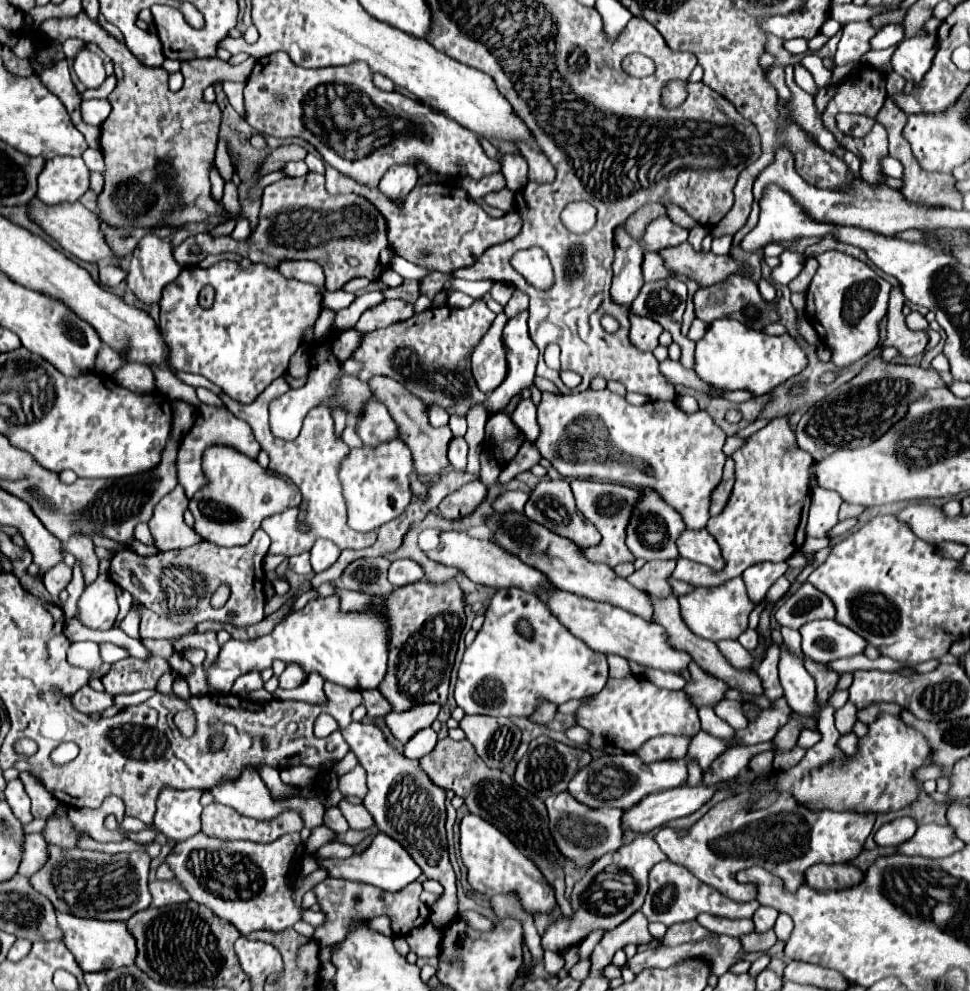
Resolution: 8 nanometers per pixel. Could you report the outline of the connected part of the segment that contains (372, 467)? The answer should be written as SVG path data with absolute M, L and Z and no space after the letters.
M403 440L381 444L379 448L363 446L359 450L351 450L347 460L341 464L343 494L347 496L349 508L349 526L357 532L371 532L395 520L411 502L411 488L409 488L411 472L413 472L411 450Z

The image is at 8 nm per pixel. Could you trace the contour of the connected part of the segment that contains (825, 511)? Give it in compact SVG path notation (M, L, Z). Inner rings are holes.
M821 486L813 488L813 502L809 510L809 524L807 524L807 536L825 538L827 532L837 524L837 512L843 500L839 500L839 494Z

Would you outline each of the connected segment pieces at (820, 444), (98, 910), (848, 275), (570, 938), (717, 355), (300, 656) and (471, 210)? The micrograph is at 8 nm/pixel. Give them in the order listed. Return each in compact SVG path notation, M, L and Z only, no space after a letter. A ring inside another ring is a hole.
M881 352L867 362L867 366L847 384L833 390L829 396L811 406L797 424L795 436L799 448L809 452L815 460L829 456L839 448L859 448L879 438L891 424L907 414L907 406L917 400L927 388L941 388L943 380L935 370L925 370L907 364L883 362Z
M49 846L49 858L41 870L31 876L31 886L49 898L59 912L71 912L79 918L125 922L129 916L151 904L147 886L149 864L151 856L145 850L105 854L83 848L63 850L59 846Z
M825 252L819 258L819 270L807 290L807 320L817 330L823 344L829 344L833 350L833 364L837 368L847 368L849 364L857 362L865 354L869 354L879 342L879 320L887 314L887 300L889 300L889 282L879 278L865 262L855 260L843 252Z
M639 834L631 844L623 846L621 852L599 858L573 888L571 906L575 914L571 918L563 916L559 922L547 928L541 938L543 950L563 952L569 946L583 942L585 936L593 930L613 930L615 926L625 922L635 914L635 910L643 906L645 894L649 890L649 870L663 860L667 860L667 856L663 856L657 842L645 834Z
M733 318L711 322L701 340L695 342L695 374L713 388L713 396L733 390L749 390L753 398L769 394L775 386L801 374L807 366L805 350L789 334L769 336L745 328Z
M335 596L311 600L303 610L293 612L287 620L279 622L269 634L259 636L255 640L229 640L223 644L217 660L207 668L207 684L209 694L229 694L233 682L249 672L249 670L265 670L273 664L273 660L283 662L299 662L307 674L319 672L325 680L331 680L335 684L343 684L347 688L377 688L387 672L387 628L383 628L383 620L371 620L371 616L341 616L339 612L339 600Z
M331 164L325 166L327 190L331 194L355 192L359 196L367 196L367 200L371 200L379 208L379 212L387 216L389 240L397 254L415 264L431 266L443 274L451 274L457 268L471 266L487 248L491 248L493 244L501 244L503 240L509 240L521 232L522 220L517 210L500 219L491 218L461 186L451 188L451 184L443 183L417 184L401 204L389 200L379 188L359 184L357 180L337 172ZM425 252L429 254L423 256Z

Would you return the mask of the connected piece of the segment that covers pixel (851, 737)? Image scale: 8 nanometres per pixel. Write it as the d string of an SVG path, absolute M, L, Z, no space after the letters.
M849 732L849 734L839 736L839 748L841 748L845 754L851 754L851 752L855 752L855 740L857 740L855 732Z

